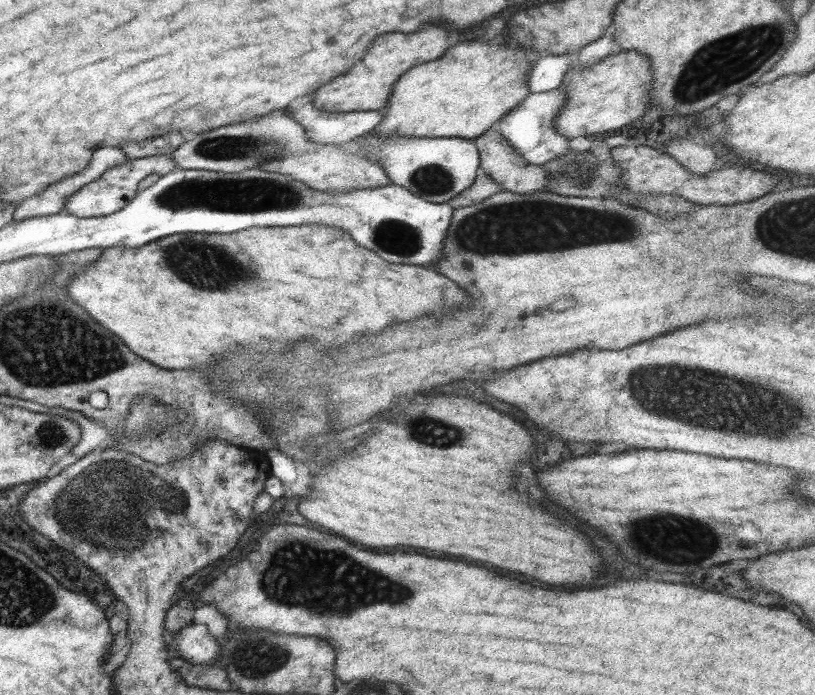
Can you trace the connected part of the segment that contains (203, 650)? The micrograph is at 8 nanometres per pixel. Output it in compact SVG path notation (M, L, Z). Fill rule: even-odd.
M190 622L179 632L176 632L176 634L166 634L166 638L167 648L169 648L169 651L177 651L177 654L183 660L186 660L192 665L205 664L206 662L213 662L220 658L220 644L212 634L209 634L209 631L204 624Z

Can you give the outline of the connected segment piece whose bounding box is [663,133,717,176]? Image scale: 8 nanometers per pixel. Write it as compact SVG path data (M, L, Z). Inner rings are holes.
M689 133L685 136L665 141L667 154L671 155L687 172L704 176L716 168L714 148L708 144L697 145L689 141Z

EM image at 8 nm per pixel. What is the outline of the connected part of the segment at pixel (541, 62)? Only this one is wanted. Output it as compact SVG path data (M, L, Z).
M533 53L532 68L527 73L530 92L538 93L557 89L573 62L575 62L575 53L560 55Z

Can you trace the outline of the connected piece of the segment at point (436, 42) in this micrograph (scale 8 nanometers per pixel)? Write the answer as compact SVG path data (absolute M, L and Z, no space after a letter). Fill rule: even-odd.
M427 28L425 32L401 34L389 32L379 36L367 50L365 58L357 61L347 72L342 73L327 84L322 84L313 92L311 104L317 110L334 113L384 110L393 85L413 65L426 63L442 56L449 42L441 28ZM411 40L411 42L409 42Z

